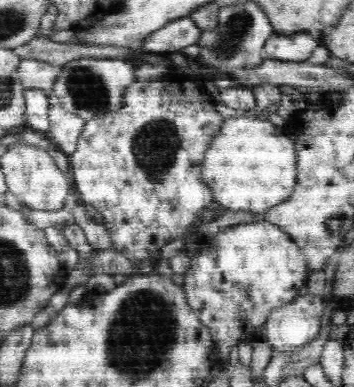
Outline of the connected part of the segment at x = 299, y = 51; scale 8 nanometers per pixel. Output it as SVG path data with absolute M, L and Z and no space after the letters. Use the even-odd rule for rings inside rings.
M308 34L270 36L266 40L263 55L274 61L304 62L311 57L316 46L318 46L318 40L314 40Z

